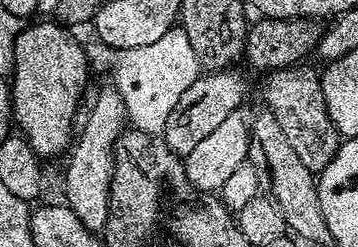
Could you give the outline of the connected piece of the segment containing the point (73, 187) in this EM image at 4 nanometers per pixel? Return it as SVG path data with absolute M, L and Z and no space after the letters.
M106 87L98 93L90 114L86 117L86 126L81 126L72 148L69 150L70 162L66 165L65 204L92 231L102 231L110 217L110 184L114 170L114 144L128 125L124 99L112 87Z

